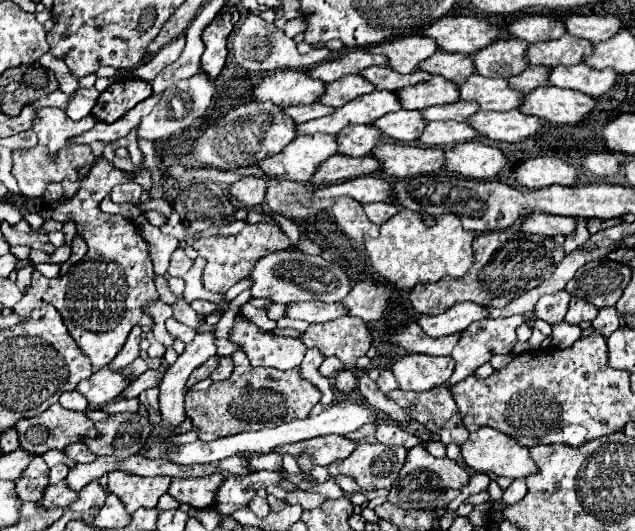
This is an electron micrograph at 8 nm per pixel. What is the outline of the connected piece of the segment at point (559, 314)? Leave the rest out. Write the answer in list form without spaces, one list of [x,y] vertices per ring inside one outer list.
[[[566,291],[544,295],[544,297],[538,299],[538,303],[534,307],[534,313],[536,313],[538,319],[542,319],[550,325],[562,323],[564,315],[568,311],[568,301],[570,301],[570,295]]]

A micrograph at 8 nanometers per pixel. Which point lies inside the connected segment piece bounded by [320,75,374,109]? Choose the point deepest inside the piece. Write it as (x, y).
(352, 86)

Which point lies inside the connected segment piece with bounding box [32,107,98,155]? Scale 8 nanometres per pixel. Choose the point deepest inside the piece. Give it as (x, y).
(53, 128)

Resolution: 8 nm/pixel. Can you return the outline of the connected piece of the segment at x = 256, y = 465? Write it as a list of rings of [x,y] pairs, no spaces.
[[[246,453],[246,455],[250,457],[252,471],[260,471],[260,469],[276,471],[276,469],[282,469],[282,459],[280,459],[280,455],[276,455],[276,453],[266,453],[266,455],[252,455],[252,453]]]

